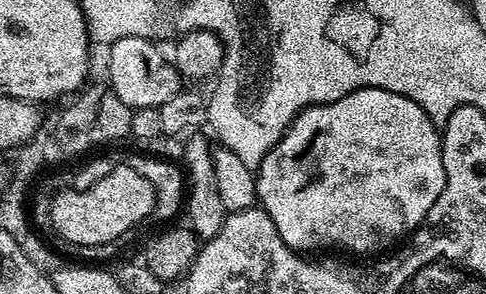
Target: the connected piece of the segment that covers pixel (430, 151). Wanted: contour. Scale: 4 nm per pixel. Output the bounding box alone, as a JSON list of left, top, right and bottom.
[255,89,444,253]

